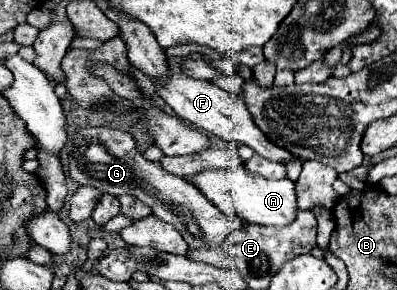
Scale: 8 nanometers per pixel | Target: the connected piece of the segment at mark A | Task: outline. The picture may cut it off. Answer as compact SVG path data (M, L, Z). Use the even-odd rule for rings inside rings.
M243 166L229 170L203 170L187 178L195 184L223 214L239 216L251 224L259 226L287 226L297 216L297 182L289 178L267 180L261 176L249 174Z

